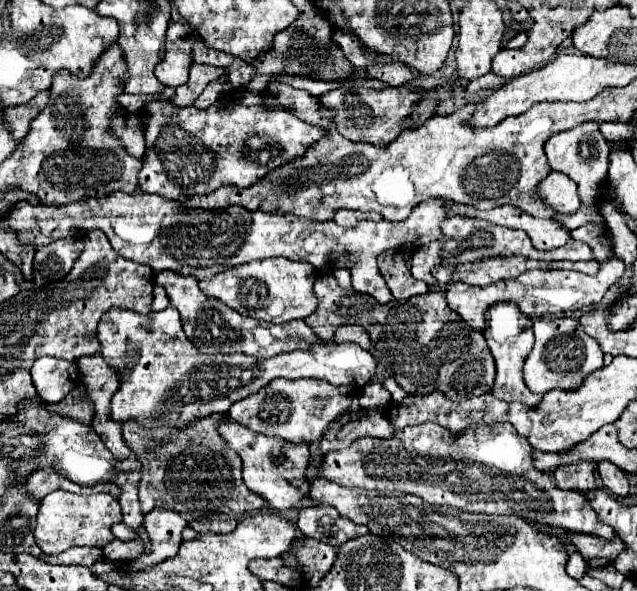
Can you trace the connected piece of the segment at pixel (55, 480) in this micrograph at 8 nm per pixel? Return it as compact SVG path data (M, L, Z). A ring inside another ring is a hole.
M37 470L35 474L31 474L31 478L27 478L27 488L25 492L37 498L43 498L45 494L49 494L51 490L67 490L67 492L75 492L75 494L97 494L97 492L109 492L111 496L119 496L121 490L119 486L111 484L111 486L75 486L75 482L67 482L67 478L55 474L53 470Z

